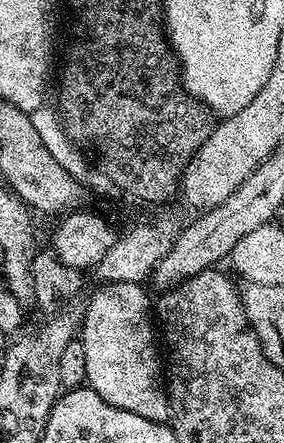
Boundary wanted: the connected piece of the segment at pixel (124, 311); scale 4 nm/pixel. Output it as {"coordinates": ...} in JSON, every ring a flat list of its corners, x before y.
{"coordinates":[[111,281,101,286,90,297,90,306,86,309,86,318,80,325,80,340,84,343,84,356,88,363,86,376,89,388,94,389,112,407,120,407,124,411,132,411,132,415,140,415,149,421,169,422,172,406,164,384,164,365,158,362,158,349,154,346,154,337,150,334,152,325,152,301,146,298,143,286,137,281,124,283]]}

